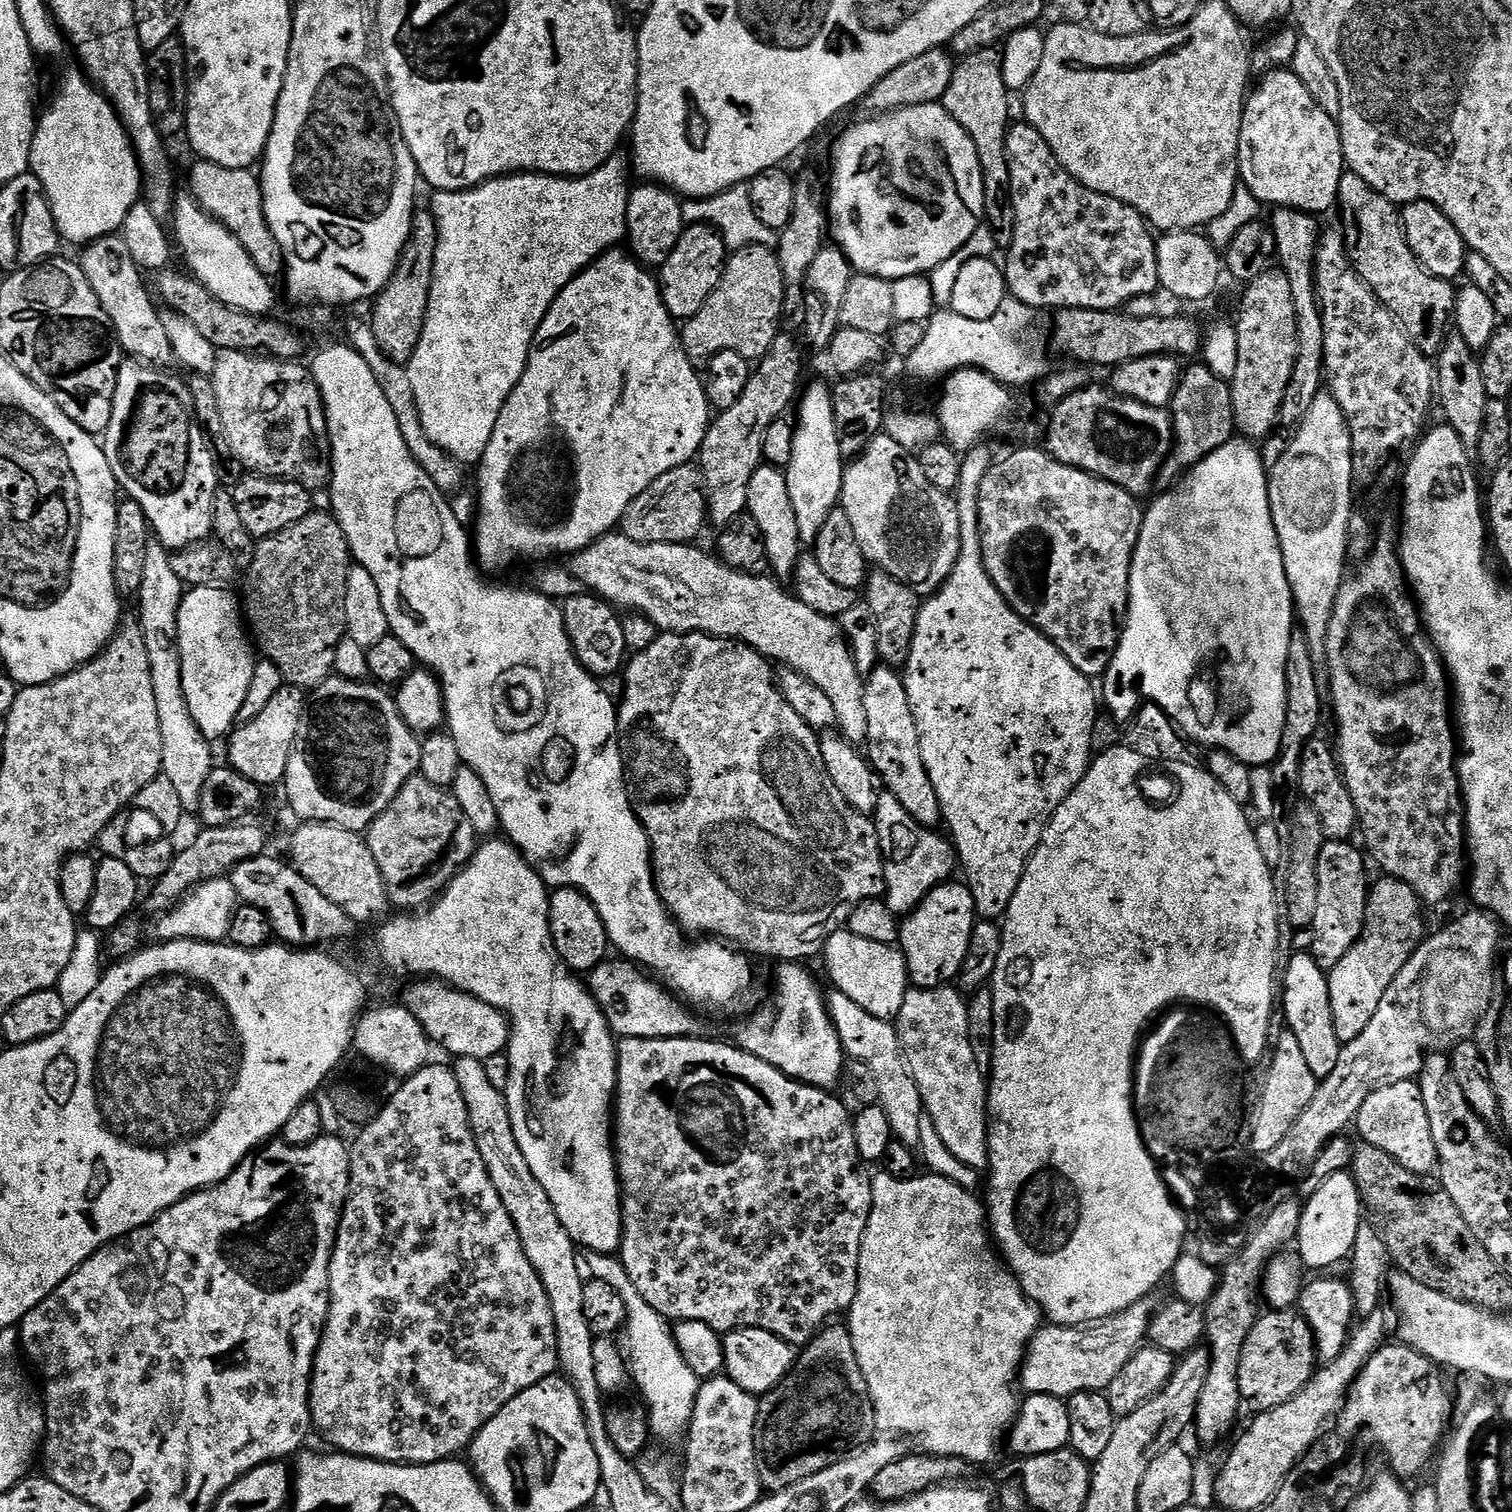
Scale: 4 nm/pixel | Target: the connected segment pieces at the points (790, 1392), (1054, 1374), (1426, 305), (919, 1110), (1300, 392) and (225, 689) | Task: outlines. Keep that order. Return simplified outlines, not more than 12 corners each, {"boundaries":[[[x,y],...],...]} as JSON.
{"boundaries":[[[832,1322],[759,1397],[769,1493],[877,1435],[852,1331]],[[1155,1299],[1092,1324],[1045,1323],[1018,1384],[1104,1392],[1148,1340]],[[1358,174],[1336,203],[1348,261],[1435,357],[1457,289],[1418,262],[1401,209]],[[826,996],[845,1053],[868,1064],[893,1137],[919,1149],[922,1094],[895,1023]],[[1277,207],[1276,260],[1294,293],[1298,358],[1260,448],[1286,454],[1326,384],[1313,213]],[[185,591],[182,690],[212,742],[233,731],[257,657],[241,601]]]}

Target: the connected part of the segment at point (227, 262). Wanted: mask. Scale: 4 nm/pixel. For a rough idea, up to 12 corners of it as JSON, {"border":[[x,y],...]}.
{"border":[[177,195],[187,271],[226,306],[268,316],[276,296],[234,234]]}

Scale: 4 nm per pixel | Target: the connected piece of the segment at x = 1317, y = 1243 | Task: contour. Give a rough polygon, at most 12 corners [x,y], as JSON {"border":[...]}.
{"border":[[1351,1171],[1303,1205],[1298,1251],[1309,1269],[1352,1254],[1362,1201]]}

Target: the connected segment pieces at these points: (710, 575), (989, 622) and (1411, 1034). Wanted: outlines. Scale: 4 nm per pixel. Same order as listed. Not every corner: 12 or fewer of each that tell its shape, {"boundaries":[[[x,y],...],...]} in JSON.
{"boundaries":[[[609,534],[570,571],[664,632],[810,678],[853,746],[865,677],[831,616],[692,544]],[[960,553],[902,669],[980,920],[1094,759],[1093,681]],[[1471,911],[1431,933],[1282,1142],[1304,1176],[1373,1088],[1475,1037],[1502,928]]]}

